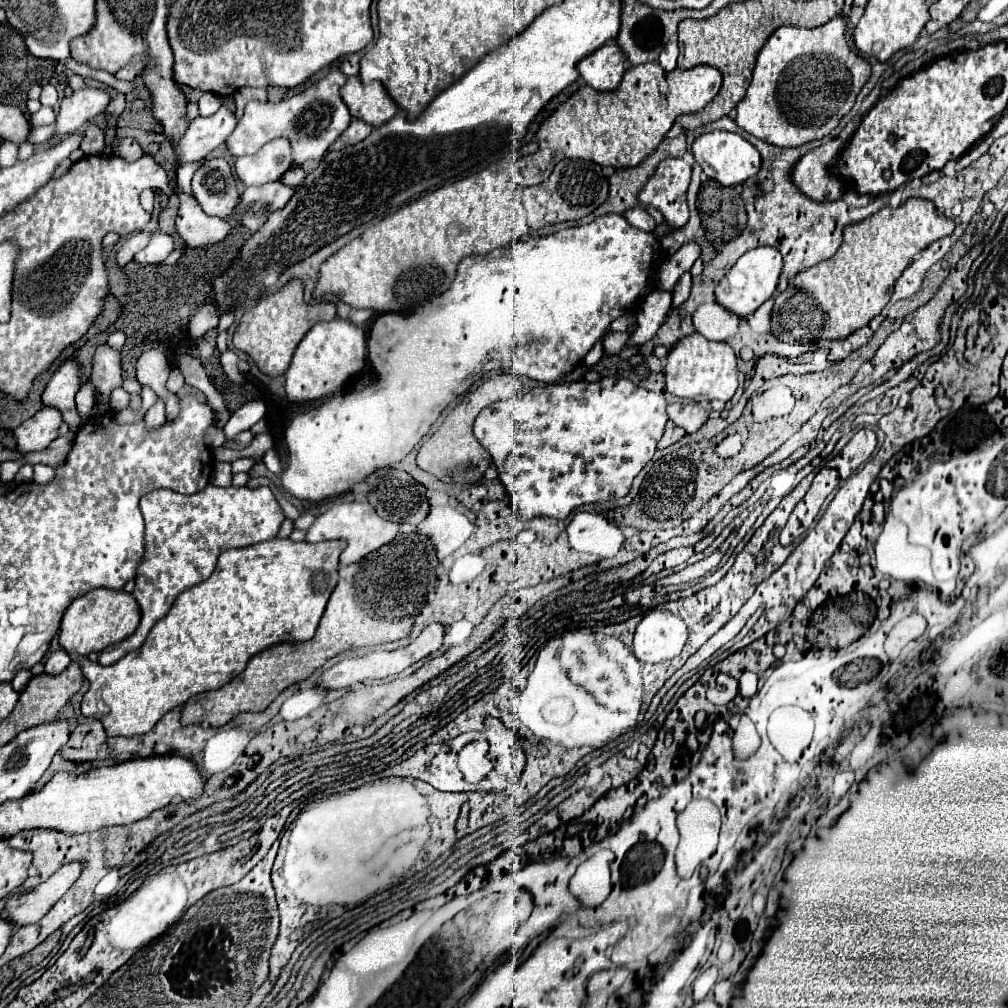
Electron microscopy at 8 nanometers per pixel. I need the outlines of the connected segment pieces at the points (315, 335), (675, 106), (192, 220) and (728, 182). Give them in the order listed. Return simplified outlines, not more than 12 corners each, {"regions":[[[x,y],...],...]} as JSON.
{"regions":[[[340,318],[308,330],[286,370],[290,402],[340,388],[366,362],[366,334]],[[700,64],[628,68],[584,86],[540,124],[510,166],[540,184],[564,158],[638,166],[676,116],[714,100]],[[180,196],[176,230],[186,246],[218,244],[232,226]],[[706,132],[692,152],[724,186],[760,170],[756,148],[734,132]]]}

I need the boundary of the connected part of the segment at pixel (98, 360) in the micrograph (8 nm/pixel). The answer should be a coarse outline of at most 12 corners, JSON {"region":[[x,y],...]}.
{"region":[[96,348],[90,380],[104,400],[122,384],[122,354]]}

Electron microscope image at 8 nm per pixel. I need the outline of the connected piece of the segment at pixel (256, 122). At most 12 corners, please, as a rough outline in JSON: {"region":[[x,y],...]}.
{"region":[[332,70],[280,102],[246,104],[232,156],[288,138],[292,166],[322,160],[352,116]]}

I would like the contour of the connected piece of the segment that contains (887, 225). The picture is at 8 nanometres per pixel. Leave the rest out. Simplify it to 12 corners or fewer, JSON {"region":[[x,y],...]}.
{"region":[[908,198],[846,226],[778,294],[772,332],[840,340],[888,304],[920,250],[954,232]]}

